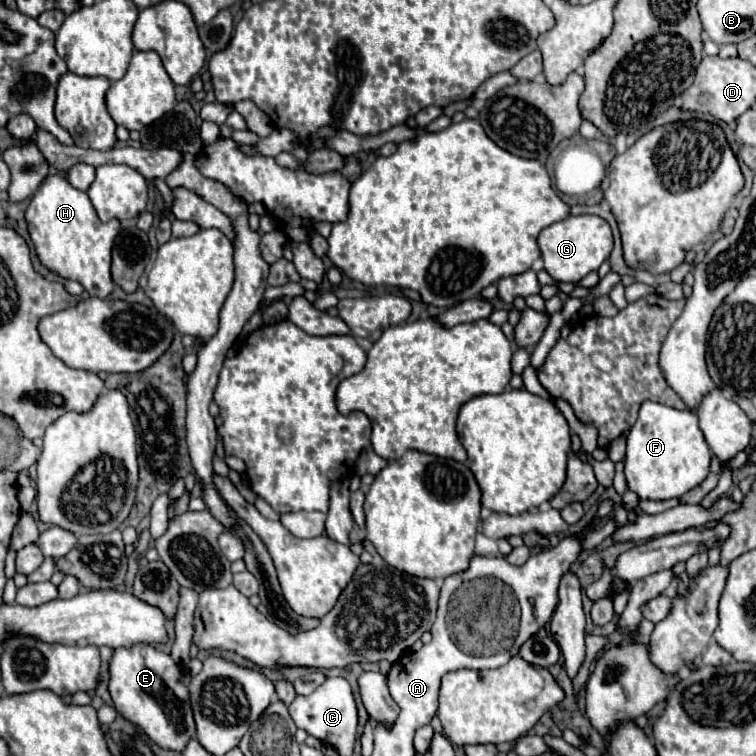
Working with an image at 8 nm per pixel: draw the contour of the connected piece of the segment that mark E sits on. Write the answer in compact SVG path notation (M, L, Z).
M148 643L116 649L110 661L110 695L116 711L136 725L152 743L162 749L182 753L188 741L196 735L196 723L190 707L188 685L180 679L180 667L172 655Z

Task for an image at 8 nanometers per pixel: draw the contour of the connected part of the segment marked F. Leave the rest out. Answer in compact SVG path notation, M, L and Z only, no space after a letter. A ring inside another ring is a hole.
M654 401L642 403L638 421L628 433L624 459L624 475L630 491L634 491L640 499L650 501L680 499L708 477L710 461L712 453L698 429L698 417L692 411L678 411Z

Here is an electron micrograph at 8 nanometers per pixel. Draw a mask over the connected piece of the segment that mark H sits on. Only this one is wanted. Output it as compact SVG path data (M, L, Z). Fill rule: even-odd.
M52 175L46 177L34 193L26 211L26 223L42 267L64 279L78 281L88 295L106 299L112 293L114 281L110 277L110 251L120 229L118 219L108 223L98 221L88 195L74 189L66 177Z

